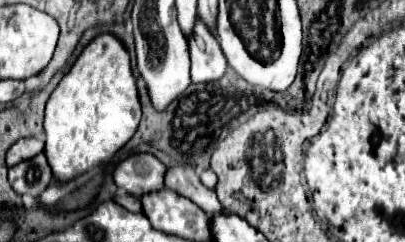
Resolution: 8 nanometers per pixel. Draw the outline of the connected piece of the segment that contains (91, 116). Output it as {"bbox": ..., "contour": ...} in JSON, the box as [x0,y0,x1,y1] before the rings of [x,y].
{"bbox":[45,34,141,182],"contour":[[[113,34],[95,36],[61,78],[45,106],[45,154],[61,182],[107,162],[135,134],[141,120],[137,80],[125,44]]]}

